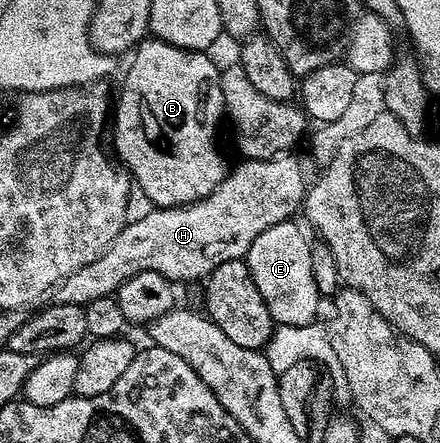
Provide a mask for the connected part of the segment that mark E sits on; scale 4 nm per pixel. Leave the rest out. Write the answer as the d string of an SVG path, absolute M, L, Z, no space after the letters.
M289 219L267 228L248 249L248 256L244 260L277 326L305 326L317 318L322 294L313 275L311 246L299 227Z

